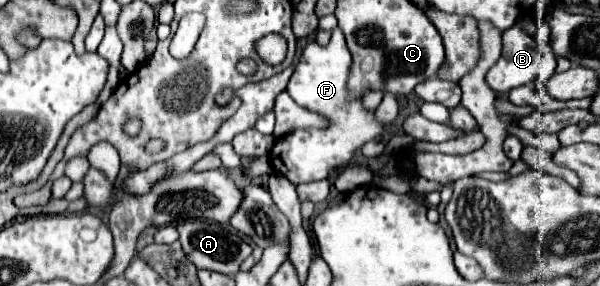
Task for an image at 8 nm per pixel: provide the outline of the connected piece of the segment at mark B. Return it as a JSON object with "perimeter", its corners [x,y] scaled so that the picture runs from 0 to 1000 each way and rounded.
{"perimeter":[[[860,84],[837,119],[837,196],[830,224],[820,231],[820,245],[813,245],[810,280],[823,322],[843,329],[853,308],[883,294],[887,280],[913,280],[923,252],[927,252],[927,196],[920,189],[920,168],[893,147],[867,84]]]}

